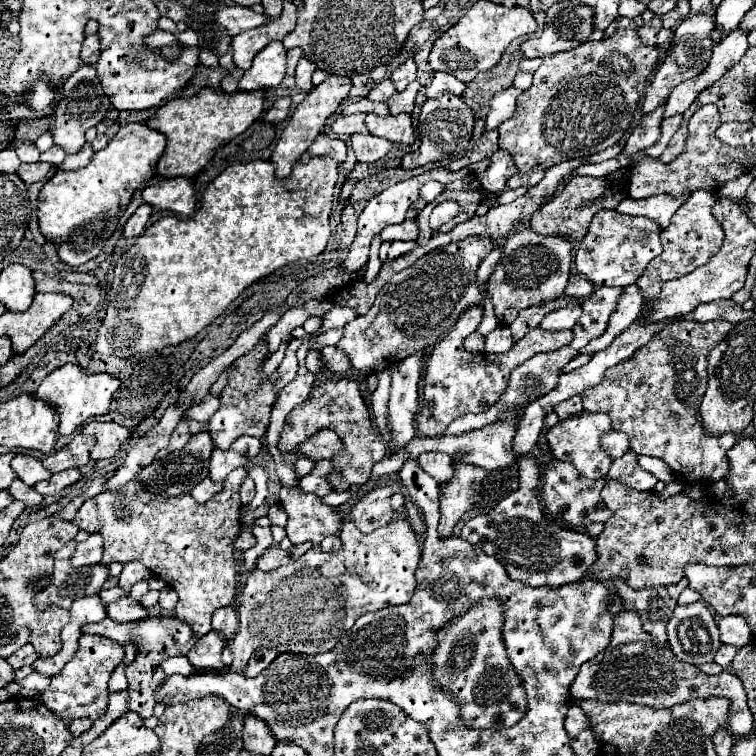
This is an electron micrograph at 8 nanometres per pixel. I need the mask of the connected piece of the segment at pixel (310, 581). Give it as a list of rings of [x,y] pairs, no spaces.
[[[395,518],[371,534],[361,534],[345,520],[339,538],[343,550],[337,554],[325,554],[321,546],[313,546],[287,566],[249,574],[237,610],[239,632],[227,644],[233,652],[229,666],[233,672],[241,672],[253,652],[269,642],[281,642],[281,652],[327,652],[351,630],[357,616],[411,600],[417,586],[415,570],[421,560],[421,544],[415,540],[409,518]]]

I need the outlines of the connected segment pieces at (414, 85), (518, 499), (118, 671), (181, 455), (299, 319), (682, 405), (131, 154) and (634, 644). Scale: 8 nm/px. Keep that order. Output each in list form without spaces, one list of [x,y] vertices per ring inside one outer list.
[[[415,80],[415,82],[411,82],[403,92],[395,92],[395,94],[391,96],[391,100],[387,100],[389,112],[391,112],[391,114],[411,112],[413,106],[415,106],[415,96],[417,96],[419,88],[421,88],[421,84]]]
[[[531,458],[521,460],[519,482],[521,482],[519,490],[499,500],[489,514],[471,518],[461,528],[459,538],[479,546],[489,556],[495,556],[509,572],[509,578],[515,582],[523,582],[525,586],[557,588],[579,580],[587,566],[591,566],[593,558],[597,556],[595,540],[583,532],[559,528],[543,516],[541,502],[535,492],[539,486],[539,466],[535,460]]]
[[[129,646],[129,648],[125,648],[125,652],[131,652],[131,656],[129,656],[129,660],[123,660],[115,670],[113,670],[113,674],[111,674],[111,680],[109,680],[109,694],[113,694],[113,692],[119,692],[119,690],[125,690],[127,688],[127,678],[125,678],[125,672],[123,672],[123,668],[125,668],[125,662],[133,662],[133,656],[135,656],[135,650],[137,648],[133,648],[133,646]]]
[[[203,430],[199,434],[193,434],[193,438],[185,444],[185,448],[171,452],[169,456],[161,458],[161,460],[153,460],[149,466],[145,466],[137,474],[137,480],[143,484],[143,490],[149,490],[153,494],[165,494],[165,496],[187,494],[187,492],[191,492],[191,488],[197,482],[201,482],[207,476],[207,472],[209,472],[207,464],[209,464],[211,452],[213,452],[211,436],[209,436],[207,430]]]
[[[291,308],[291,310],[287,310],[285,314],[281,316],[281,320],[265,334],[267,356],[275,354],[277,348],[279,348],[279,344],[281,344],[281,340],[283,340],[285,336],[289,336],[295,328],[303,326],[307,318],[309,318],[309,312],[305,312],[303,308]]]
[[[675,320],[659,330],[645,346],[641,346],[633,360],[625,360],[625,364],[617,364],[617,368],[609,368],[605,380],[597,384],[597,388],[589,388],[581,394],[583,408],[587,412],[605,412],[611,416],[613,430],[621,430],[629,436],[631,450],[637,454],[657,456],[669,464],[673,474],[683,482],[717,482],[727,476],[729,460],[727,450],[736,443],[737,436],[727,433],[718,437],[705,436],[701,432],[701,416],[697,412],[697,404],[705,392],[707,384],[707,352],[721,340],[733,324],[729,322],[707,322],[699,324],[693,320]]]
[[[125,124],[119,128],[119,132],[111,138],[111,142],[103,150],[93,154],[91,162],[85,168],[71,170],[71,172],[57,170],[55,176],[45,182],[45,186],[39,192],[39,208],[37,208],[39,228],[43,236],[57,246],[57,254],[65,264],[79,266],[101,252],[101,248],[105,246],[105,240],[117,228],[115,226],[117,218],[121,218],[121,214],[125,212],[131,200],[129,192],[135,192],[147,180],[153,178],[155,166],[159,162],[159,156],[163,156],[165,146],[167,146],[167,136],[157,130],[149,130],[147,124]]]
[[[625,606],[615,616],[613,636],[609,646],[581,666],[577,678],[569,686],[569,696],[573,702],[581,702],[581,700],[631,702],[631,704],[643,704],[651,708],[671,708],[675,704],[683,704],[693,698],[723,696],[731,702],[729,718],[727,718],[729,734],[733,738],[755,736],[753,734],[755,720],[747,708],[747,696],[741,680],[737,680],[737,676],[733,676],[733,672],[729,670],[723,670],[717,676],[707,676],[697,666],[677,660],[671,648],[653,644],[653,636],[643,630],[641,616],[637,614],[637,610],[625,608]]]

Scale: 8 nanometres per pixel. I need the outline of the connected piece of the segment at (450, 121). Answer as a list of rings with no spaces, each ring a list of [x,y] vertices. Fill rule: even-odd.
[[[445,92],[439,98],[429,98],[423,102],[421,116],[419,116],[421,144],[415,152],[409,152],[403,156],[401,166],[407,170],[413,170],[413,168],[421,168],[431,162],[449,160],[451,156],[461,156],[469,148],[471,132],[473,132],[473,112],[471,112],[471,108],[467,108],[467,104],[463,102],[461,96]]]

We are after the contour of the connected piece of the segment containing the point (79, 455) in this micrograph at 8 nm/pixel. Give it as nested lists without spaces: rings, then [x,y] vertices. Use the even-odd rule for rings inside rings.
[[[77,434],[67,446],[63,446],[59,452],[49,454],[43,458],[43,466],[51,472],[61,472],[67,468],[81,468],[89,462],[89,450],[95,444],[93,436]]]

